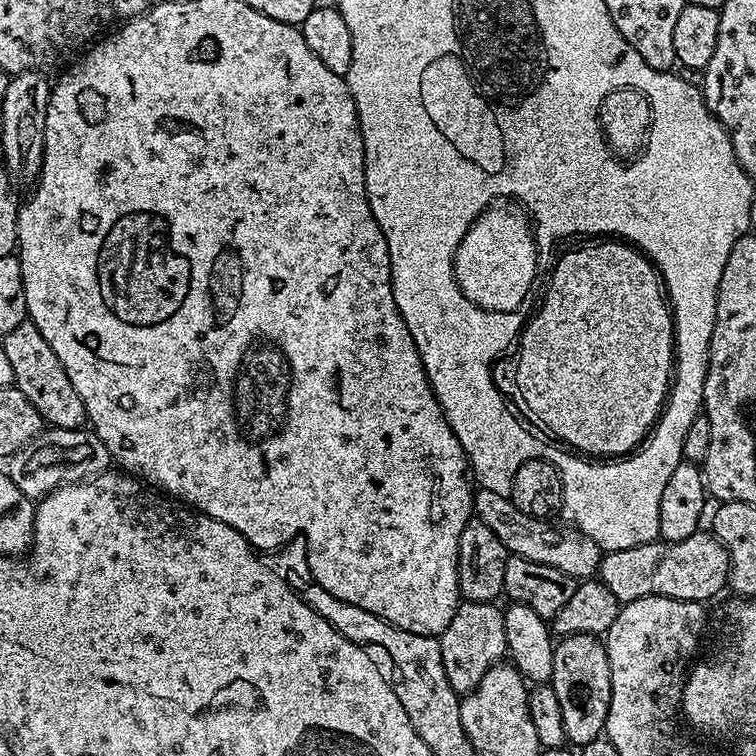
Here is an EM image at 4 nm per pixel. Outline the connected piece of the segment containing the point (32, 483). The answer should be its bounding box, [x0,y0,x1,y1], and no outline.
[6,427,113,501]

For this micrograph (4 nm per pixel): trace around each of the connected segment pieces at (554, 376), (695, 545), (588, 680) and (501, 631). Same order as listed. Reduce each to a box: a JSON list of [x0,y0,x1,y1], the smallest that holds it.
[[492,242,674,458],[598,530,729,605],[551,634,610,746],[440,600,506,694]]

